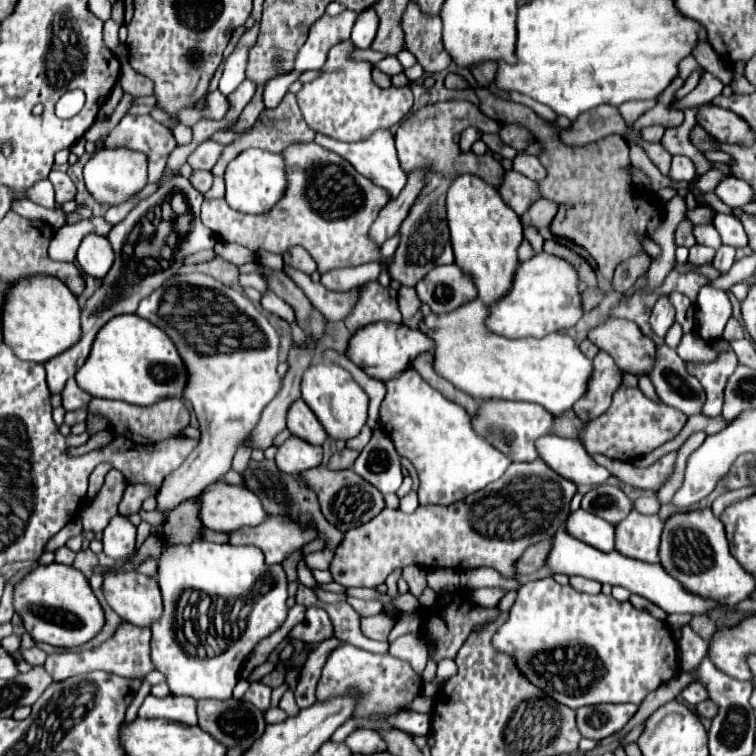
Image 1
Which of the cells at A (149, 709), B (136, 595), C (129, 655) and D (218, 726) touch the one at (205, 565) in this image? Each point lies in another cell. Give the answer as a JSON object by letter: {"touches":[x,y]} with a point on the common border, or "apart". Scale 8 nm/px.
{"A":{"touches":[185,695]},"B":{"touches":[161,601]},"C":{"touches":[149,648]},"D":{"touches":[215,699]}}

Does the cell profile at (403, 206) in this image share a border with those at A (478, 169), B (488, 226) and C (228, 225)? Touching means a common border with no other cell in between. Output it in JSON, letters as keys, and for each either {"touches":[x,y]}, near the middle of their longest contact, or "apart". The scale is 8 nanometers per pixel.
{"A":{"touches":[416,196]},"B":"apart","C":{"touches":[372,224]}}

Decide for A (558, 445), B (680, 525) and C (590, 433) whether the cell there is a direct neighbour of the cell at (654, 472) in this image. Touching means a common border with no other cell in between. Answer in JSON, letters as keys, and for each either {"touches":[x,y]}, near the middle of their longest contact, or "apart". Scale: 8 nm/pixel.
{"A":{"touches":[602,466]},"B":"apart","C":{"touches":[612,458]}}

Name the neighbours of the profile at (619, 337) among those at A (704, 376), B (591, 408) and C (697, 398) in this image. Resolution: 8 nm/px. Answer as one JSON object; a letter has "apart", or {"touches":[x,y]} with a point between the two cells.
{"A":"apart","B":{"touches":[613,359]},"C":{"touches":[653,361]}}

